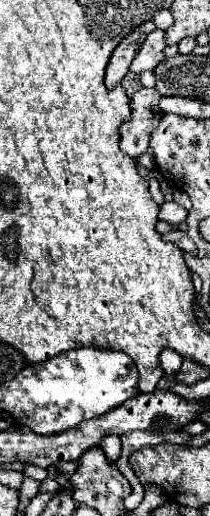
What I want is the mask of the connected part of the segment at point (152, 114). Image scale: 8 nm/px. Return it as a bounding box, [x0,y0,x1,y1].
[119,89,163,157]

